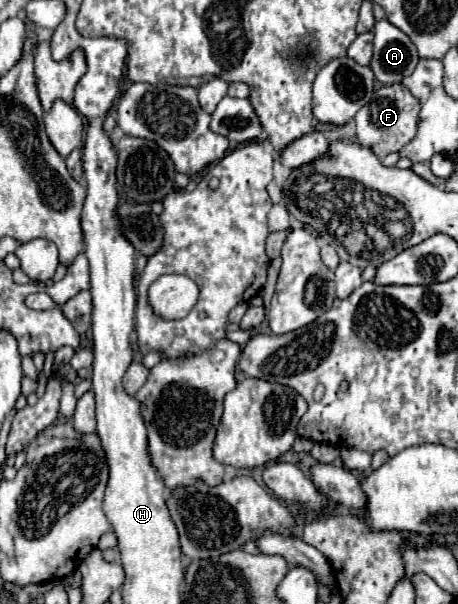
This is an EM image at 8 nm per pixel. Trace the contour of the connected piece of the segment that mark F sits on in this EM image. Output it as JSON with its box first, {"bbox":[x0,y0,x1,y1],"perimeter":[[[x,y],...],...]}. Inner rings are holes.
{"bbox":[356,84,420,158],"perimeter":[[[402,84],[382,86],[374,92],[372,102],[364,104],[356,114],[356,136],[364,146],[372,146],[372,152],[378,158],[388,156],[390,152],[400,152],[414,136],[416,136],[416,118],[418,118],[420,102],[412,96],[412,92]]]}

